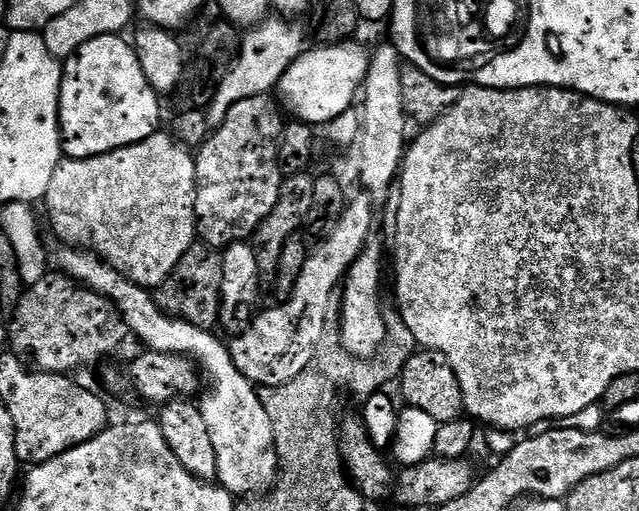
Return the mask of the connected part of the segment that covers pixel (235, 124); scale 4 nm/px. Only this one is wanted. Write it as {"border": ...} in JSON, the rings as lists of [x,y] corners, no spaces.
{"border":[[[262,94],[243,98],[239,102],[235,102],[235,106],[231,106],[231,110],[225,115],[225,121],[212,129],[211,135],[196,153],[197,197],[195,198],[195,214],[197,215],[197,235],[204,243],[210,244],[212,248],[224,250],[231,244],[248,241],[253,233],[256,232],[257,227],[263,222],[263,218],[267,218],[267,214],[271,214],[271,210],[275,210],[275,202],[279,202],[279,190],[283,179],[277,165],[277,140],[281,137],[281,129],[283,127],[281,116],[283,117],[282,109],[272,95]]]}

